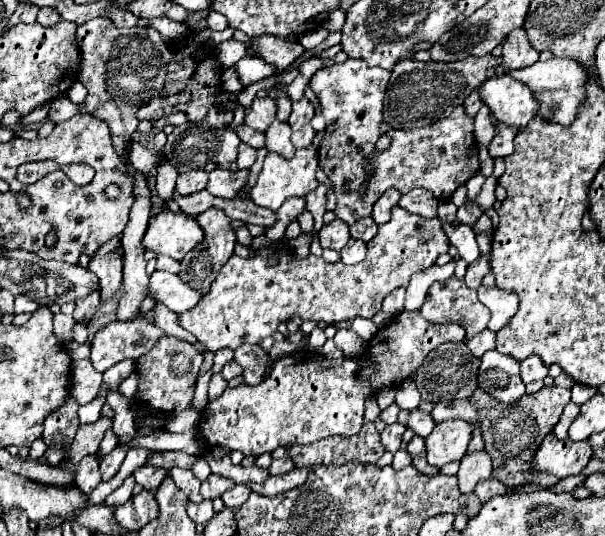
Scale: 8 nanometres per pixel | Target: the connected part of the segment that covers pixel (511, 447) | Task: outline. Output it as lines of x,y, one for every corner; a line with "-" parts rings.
545,386
535,394
523,394
513,404
501,404
499,400
491,398
487,392
477,390
471,400
473,400
473,404
477,404
485,450
493,460
493,476
499,482
503,482
507,488
517,488
517,486
525,486
525,484
537,484
541,488
549,488
559,482
557,476
535,472
533,456
535,456
537,448
541,446
543,438
559,422
565,404
571,400
569,388
559,388
559,386
547,388

